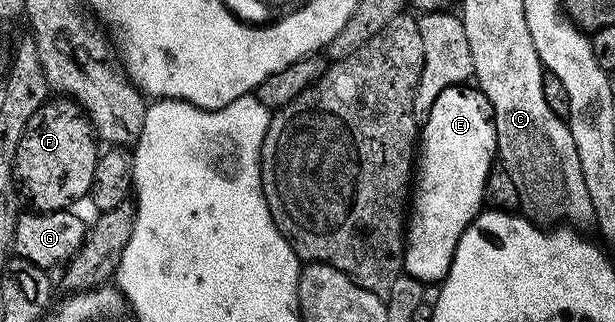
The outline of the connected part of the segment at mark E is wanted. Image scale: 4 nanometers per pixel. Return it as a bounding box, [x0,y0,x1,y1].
[402,86,498,286]

